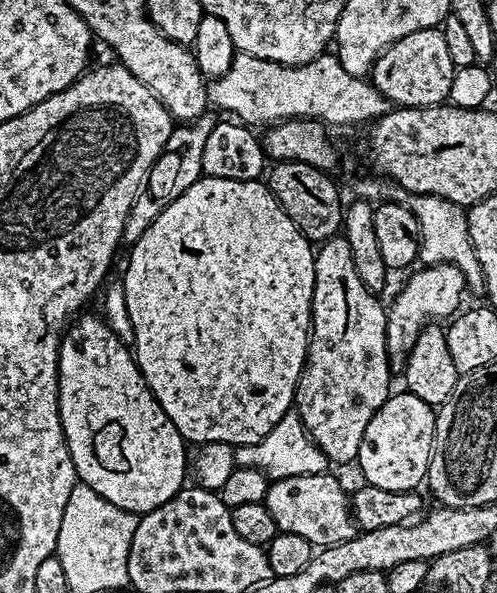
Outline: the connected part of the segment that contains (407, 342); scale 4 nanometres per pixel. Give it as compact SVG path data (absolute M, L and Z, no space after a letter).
M428 264L419 269L419 272L409 273L406 285L399 290L394 305L389 305L386 314L386 355L390 357L390 370L394 374L405 373L406 353L414 345L418 333L437 321L434 320L437 316L453 317L463 307L462 295L468 292L464 274L455 264Z

